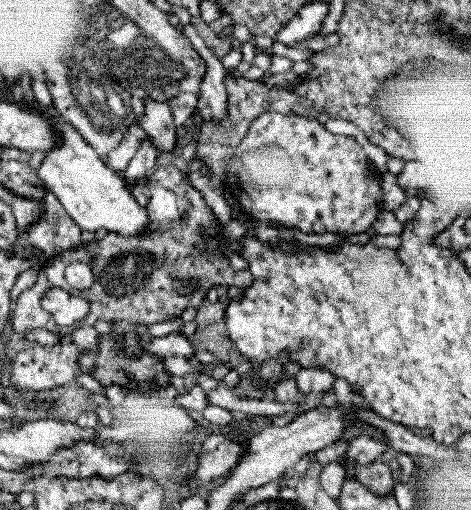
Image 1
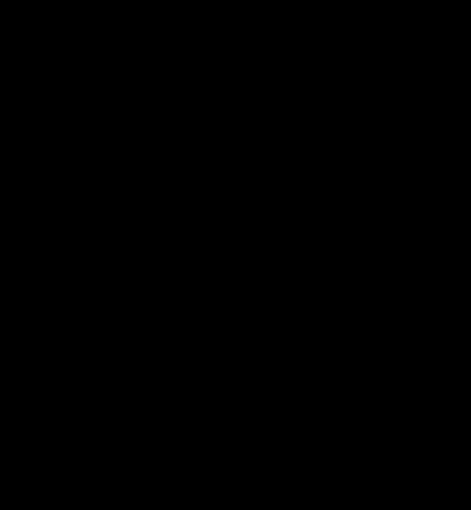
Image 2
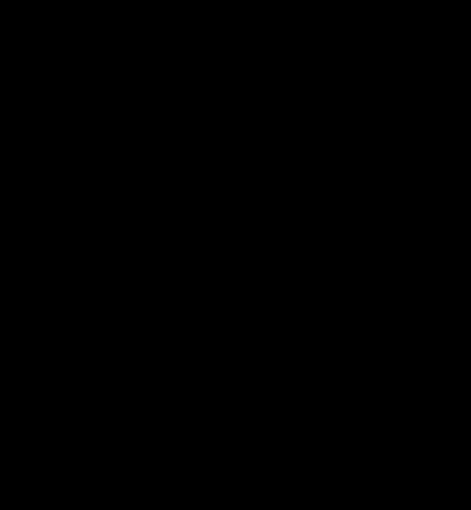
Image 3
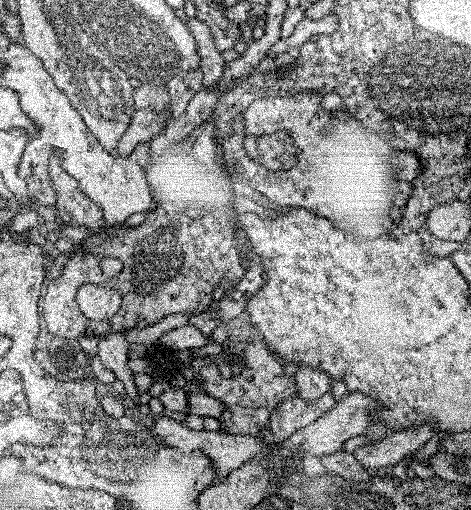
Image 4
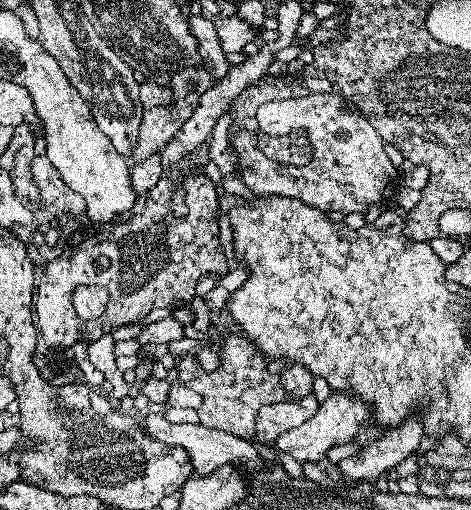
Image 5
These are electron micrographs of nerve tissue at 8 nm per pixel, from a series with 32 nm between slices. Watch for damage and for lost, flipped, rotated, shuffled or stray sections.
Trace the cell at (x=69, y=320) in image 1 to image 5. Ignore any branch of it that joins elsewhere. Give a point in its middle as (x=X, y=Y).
(x=89, y=302)

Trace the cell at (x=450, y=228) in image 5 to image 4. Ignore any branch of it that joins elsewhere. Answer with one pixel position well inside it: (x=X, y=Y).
(x=453, y=222)

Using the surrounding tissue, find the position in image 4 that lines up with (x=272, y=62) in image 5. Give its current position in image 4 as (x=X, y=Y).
(x=261, y=59)

